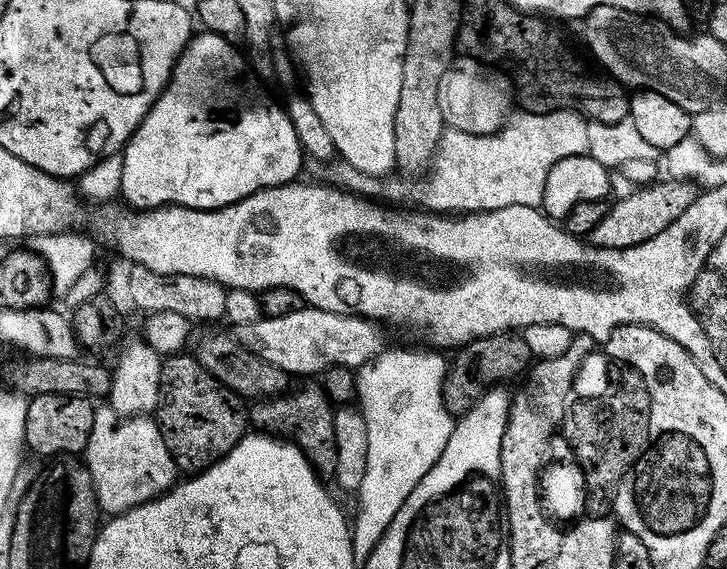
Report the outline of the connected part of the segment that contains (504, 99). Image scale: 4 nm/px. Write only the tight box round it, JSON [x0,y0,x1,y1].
[438,58,514,136]

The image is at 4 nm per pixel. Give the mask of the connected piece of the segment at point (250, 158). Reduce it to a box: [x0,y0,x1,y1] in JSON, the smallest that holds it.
[119,30,306,210]

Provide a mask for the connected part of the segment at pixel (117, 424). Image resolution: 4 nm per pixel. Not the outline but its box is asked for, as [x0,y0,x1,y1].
[82,406,178,514]

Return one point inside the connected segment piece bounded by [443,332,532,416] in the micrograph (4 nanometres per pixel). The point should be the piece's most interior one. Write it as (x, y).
(485, 361)

